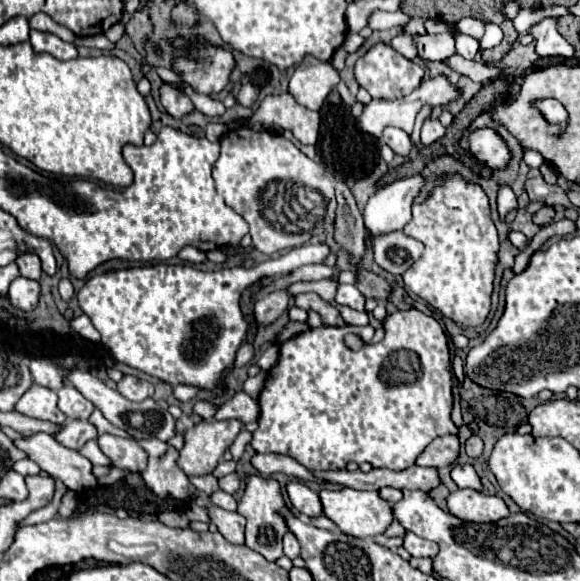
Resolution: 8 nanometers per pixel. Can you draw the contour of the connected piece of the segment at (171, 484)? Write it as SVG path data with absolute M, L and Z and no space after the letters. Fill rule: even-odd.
M141 439L137 441L149 457L147 469L141 473L147 487L159 497L171 499L189 499L195 493L195 487L189 483L187 475L179 469L177 459L179 451L161 439Z

